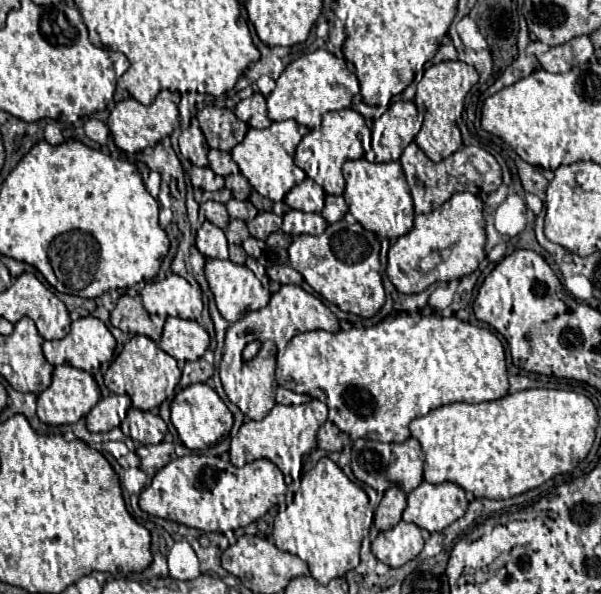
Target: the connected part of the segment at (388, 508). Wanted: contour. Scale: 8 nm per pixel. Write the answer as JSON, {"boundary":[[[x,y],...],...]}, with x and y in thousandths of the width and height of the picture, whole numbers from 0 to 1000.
{"boundary":[[[649,820],[639,830],[639,840],[632,843],[632,850],[622,864],[622,887],[629,894],[652,891],[659,880],[666,880],[672,857],[676,857],[676,833],[666,823]]]}

